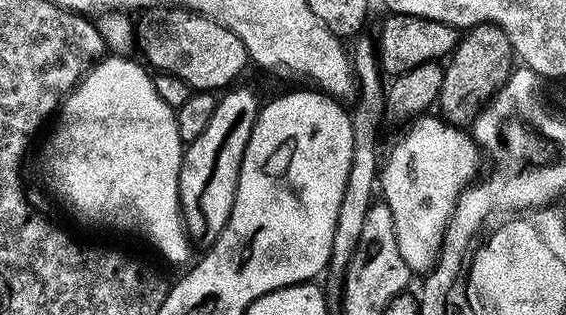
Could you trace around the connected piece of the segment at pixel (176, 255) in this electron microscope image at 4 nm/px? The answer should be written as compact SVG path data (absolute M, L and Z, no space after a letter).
M112 53L107 57L101 58L89 67L84 78L64 96L58 108L58 114L54 119L56 128L49 133L48 140L45 141L44 148L40 151L41 157L44 158L44 179L48 182L49 189L52 190L78 218L85 219L88 223L97 223L100 227L113 227L116 231L129 231L132 235L141 235L142 238L148 239L149 245L152 246L166 262L185 262L184 264L187 264L189 260L193 258L192 250L194 250L194 244L192 240L188 238L188 230L184 227L184 214L180 212L180 160L182 158L182 144L178 137L176 113L173 108L166 105L166 101L162 101L162 97L158 97L158 93L152 84L152 75L149 74L143 66L140 68L134 60L128 58L132 57L125 57L120 53Z

